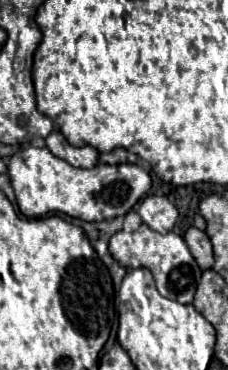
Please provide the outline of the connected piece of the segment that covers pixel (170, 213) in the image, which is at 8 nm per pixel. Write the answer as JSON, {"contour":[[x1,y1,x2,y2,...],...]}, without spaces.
{"contour":[[148,195,138,209,142,221,152,227,158,233,168,233,176,227,180,213,174,207,174,203,170,203,166,197,162,195]]}

